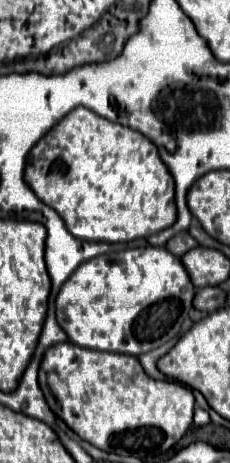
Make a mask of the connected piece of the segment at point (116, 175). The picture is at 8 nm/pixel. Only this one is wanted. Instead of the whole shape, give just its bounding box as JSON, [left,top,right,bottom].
[24,106,176,242]

